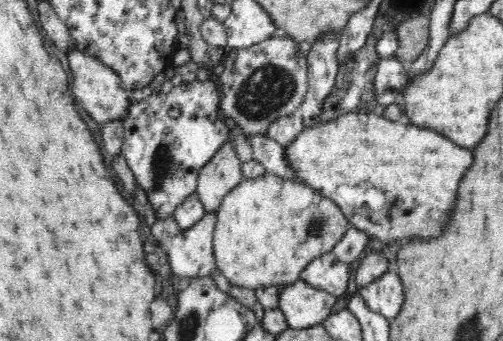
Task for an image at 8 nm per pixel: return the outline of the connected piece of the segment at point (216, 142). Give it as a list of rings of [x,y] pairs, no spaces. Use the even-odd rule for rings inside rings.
[[[210,79],[192,82],[190,90],[182,90],[180,86],[175,86],[166,94],[159,91],[140,101],[130,101],[129,112],[122,120],[124,137],[121,154],[126,157],[126,163],[132,169],[136,182],[144,189],[157,218],[172,216],[187,196],[196,193],[200,169],[229,138],[227,124],[217,115],[219,102],[219,87]],[[173,106],[180,107],[180,116],[176,118],[168,114],[168,110]]]

